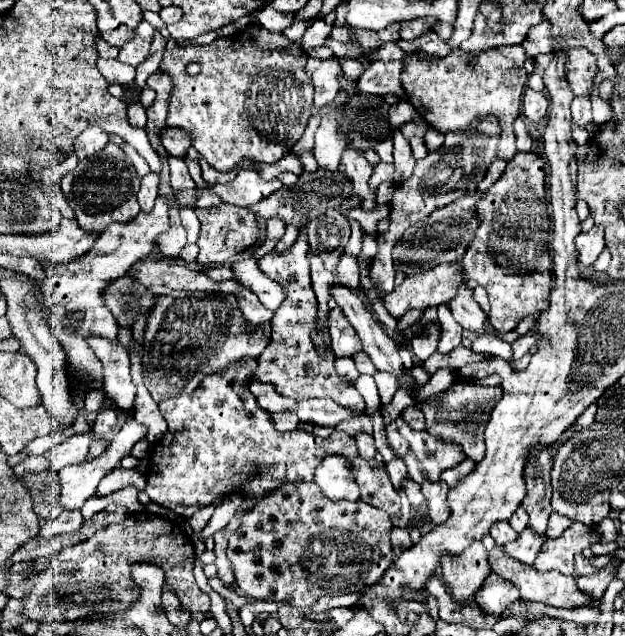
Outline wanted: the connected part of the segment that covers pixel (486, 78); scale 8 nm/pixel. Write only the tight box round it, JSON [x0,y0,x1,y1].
[401,45,527,161]

